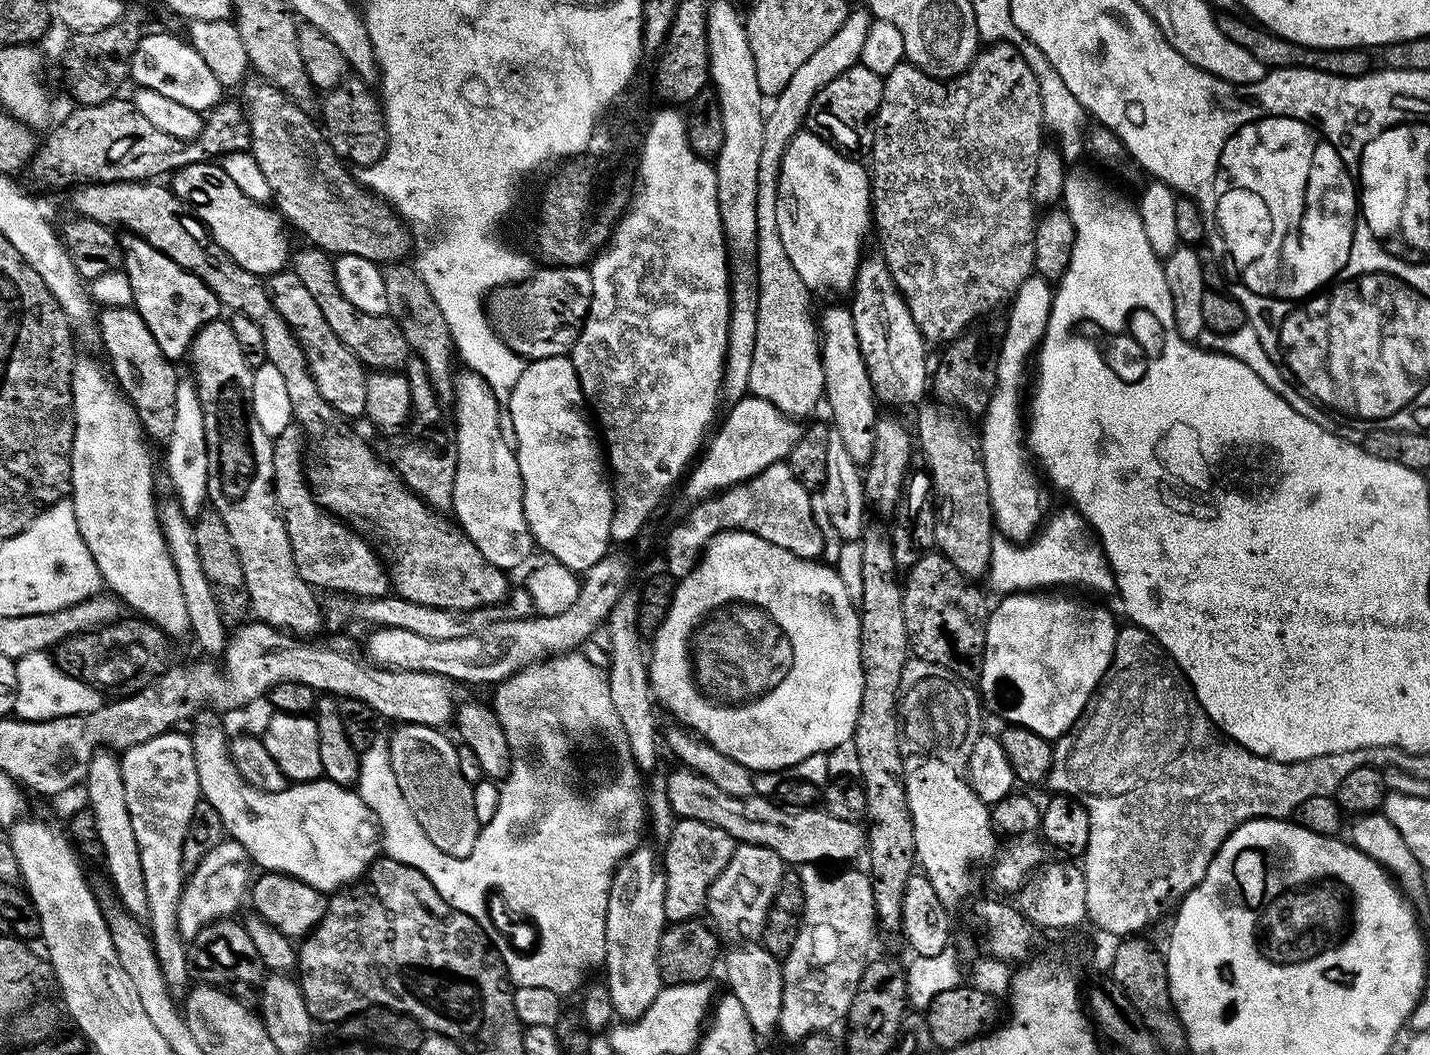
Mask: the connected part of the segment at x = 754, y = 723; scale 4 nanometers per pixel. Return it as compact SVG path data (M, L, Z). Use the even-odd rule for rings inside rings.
M733 530L733 531L731 531L731 532L720 532L720 533L718 533L718 535L717 535L717 536L716 536L716 537L714 537L714 539L712 539L712 541L711 541L711 542L710 542L710 543L708 543L708 544L707 544L707 546L705 546L705 547L704 547L704 550L703 550L703 552L701 552L701 554L700 554L700 559L699 559L699 560L697 560L697 562L696 562L696 564L695 564L695 566L693 566L693 567L692 567L692 569L691 569L691 570L690 570L690 574L686 574L686 575L685 575L685 576L681 576L681 577L679 577L679 580L678 580L678 583L677 583L677 586L676 586L676 589L675 589L675 590L674 590L674 594L673 594L673 595L672 595L672 605L671 605L671 606L670 606L670 610L669 610L669 611L668 611L668 613L667 613L667 614L666 614L666 618L665 618L665 619L664 619L664 621L663 621L663 622L662 622L662 623L660 623L660 625L659 625L659 626L658 626L658 630L657 630L657 631L656 631L656 634L655 634L655 636L653 636L653 637L651 637L651 640L650 640L650 644L652 644L652 657L651 657L651 654L650 654L650 655L649 655L649 656L648 656L648 657L647 657L647 660L646 660L646 661L647 661L647 668L648 668L648 681L649 681L649 683L650 683L650 684L651 684L651 695L652 695L652 696L653 696L653 697L654 697L654 700L655 700L655 703L656 703L656 704L657 704L657 705L659 705L659 707L660 707L660 704L661 704L661 706L662 706L662 707L664 707L664 708L665 708L665 710L666 710L666 711L668 711L668 712L669 712L669 714L670 714L670 715L672 715L672 716L673 716L673 718L674 718L674 719L676 719L676 720L673 720L673 721L675 721L675 723L676 723L676 724L677 724L677 725L680 725L680 726L683 726L683 727L685 727L685 728L687 728L687 729L689 729L689 730L691 730L691 731L693 731L693 732L695 732L695 733L696 733L696 735L698 735L698 736L701 736L701 737L702 737L702 739L703 739L703 740L704 740L704 741L706 741L706 743L707 743L707 744L709 744L709 745L710 745L710 746L714 746L714 750L722 750L722 754L726 754L726 758L734 758L734 762L742 762L742 766L746 766L746 767L747 767L747 768L751 768L751 769L752 769L752 771L753 771L753 773L756 773L756 774L757 774L757 773L760 773L760 772L770 772L770 771L778 771L778 770L780 770L780 769L784 769L784 768L790 768L790 767L792 767L792 766L794 766L794 765L795 765L795 764L796 764L796 763L800 763L800 762L802 762L802 760L803 760L803 759L806 759L806 758L810 758L810 756L811 756L811 755L818 755L818 754L820 754L820 753L825 753L825 754L827 754L827 753L828 753L828 752L829 752L829 751L831 751L831 749L832 749L832 748L834 748L834 747L836 747L836 746L839 746L839 745L841 745L841 743L842 743L842 742L846 742L846 741L847 741L847 740L850 740L850 739L852 739L852 735L853 735L853 734L854 734L854 730L855 730L855 729L856 729L856 723L857 723L857 722L858 722L858 710L859 710L859 709L860 709L860 707L861 707L861 706L862 706L862 662L861 662L861 661L860 661L860 614L859 614L859 611L858 611L858 608L857 608L857 605L856 605L856 604L855 604L855 603L852 603L852 601L851 601L851 600L850 600L850 595L849 595L849 594L847 594L847 590L846 590L846 586L844 586L844 585L843 585L843 582L842 582L842 578L841 578L841 577L840 577L840 576L839 576L839 574L838 574L838 572L837 572L837 569L836 569L836 568L835 568L835 567L832 567L832 566L830 566L830 568L827 568L827 566L826 566L826 565L824 565L824 564L820 564L820 563L824 563L824 562L817 562L817 561L816 561L816 560L799 560L799 558L798 558L798 557L796 557L796 555L794 555L794 553L793 553L793 552L791 552L791 551L790 551L790 550L782 550L782 546L774 546L774 545L773 545L773 544L771 544L771 543L770 543L770 542L766 542L766 538L758 538L758 534L750 534L750 533L749 533L749 532L737 532L737 531L735 531L735 530Z

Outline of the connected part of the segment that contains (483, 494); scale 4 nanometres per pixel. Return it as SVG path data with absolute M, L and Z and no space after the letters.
M467 370L455 373L452 394L456 404L456 473L451 515L470 542L482 550L486 562L511 570L534 552L534 541L524 513L524 483L516 453L509 437L500 433L501 403L477 372Z

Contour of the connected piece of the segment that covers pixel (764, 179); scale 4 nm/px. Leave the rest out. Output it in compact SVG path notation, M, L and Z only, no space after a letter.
M861 6L861 8L853 7L851 11L848 13L848 17L846 18L846 22L842 22L842 26L838 26L837 32L832 35L828 41L824 43L819 50L814 50L814 54L810 54L810 58L806 58L806 62L802 62L802 66L798 66L798 70L796 73L791 76L790 82L786 82L786 86L783 88L778 95L771 101L772 104L772 113L769 111L767 115L764 117L764 129L763 129L763 143L762 143L762 156L759 159L758 165L758 190L757 190L757 250L756 250L756 257L755 257L755 264L757 266L757 286L758 286L758 308L757 308L757 341L754 342L754 354L753 354L753 361L750 363L750 376L749 376L749 384L748 384L748 392L751 395L757 396L758 398L762 398L766 402L770 402L775 408L778 409L779 412L783 412L786 416L791 416L793 418L801 418L800 416L808 416L811 414L812 411L816 408L816 403L821 403L822 397L824 396L824 368L820 362L820 341L818 339L818 324L817 321L814 319L814 312L812 316L812 296L813 293L810 289L806 286L806 282L802 282L802 278L798 278L798 270L794 270L793 264L790 262L789 256L786 254L786 246L782 246L782 234L778 234L778 214L776 213L776 180L780 177L780 160L784 157L784 149L787 148L788 144L791 142L792 137L796 135L797 132L801 131L802 125L805 123L806 117L808 115L808 111L810 110L810 102L816 97L818 94L818 90L822 90L822 86L826 86L826 82L834 82L834 78L838 78L838 74L842 74L846 70L850 70L854 65L860 63L860 55L862 54L862 45L866 42L866 34L870 32L870 26L872 25L874 17L869 11L867 7Z

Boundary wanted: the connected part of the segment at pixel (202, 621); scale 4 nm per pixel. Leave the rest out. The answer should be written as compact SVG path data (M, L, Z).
M175 502L161 503L158 512L160 524L163 526L163 534L170 550L171 560L174 562L175 569L178 570L178 578L182 585L182 596L186 601L188 624L192 636L193 638L195 636L202 648L203 652L201 653L203 655L210 658L221 657L227 648L228 630L218 610L213 592L210 590L209 582L206 580L205 571L201 568L197 547L193 544L191 521L189 517L182 514L180 505Z

